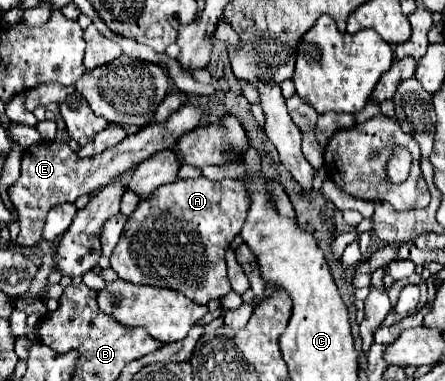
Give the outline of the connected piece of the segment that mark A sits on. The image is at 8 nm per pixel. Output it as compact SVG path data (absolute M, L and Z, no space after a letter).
M199 177L177 179L175 183L161 185L153 193L153 197L149 197L149 201L139 201L137 209L127 219L123 235L111 253L113 271L129 283L169 287L181 291L199 305L205 305L211 299L221 299L231 291L225 267L225 247L241 231L249 211L249 193L245 189L247 183L249 181L245 179L211 181L207 177Z

